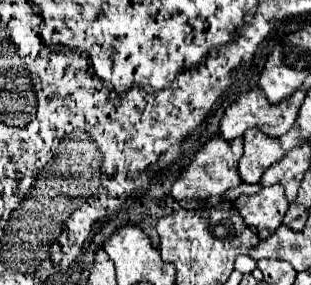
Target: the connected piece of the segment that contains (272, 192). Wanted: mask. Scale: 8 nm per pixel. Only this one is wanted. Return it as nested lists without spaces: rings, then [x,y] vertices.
[[[273,184],[253,196],[239,196],[235,200],[235,206],[245,224],[255,228],[259,236],[265,240],[281,226],[289,202],[281,184]]]

